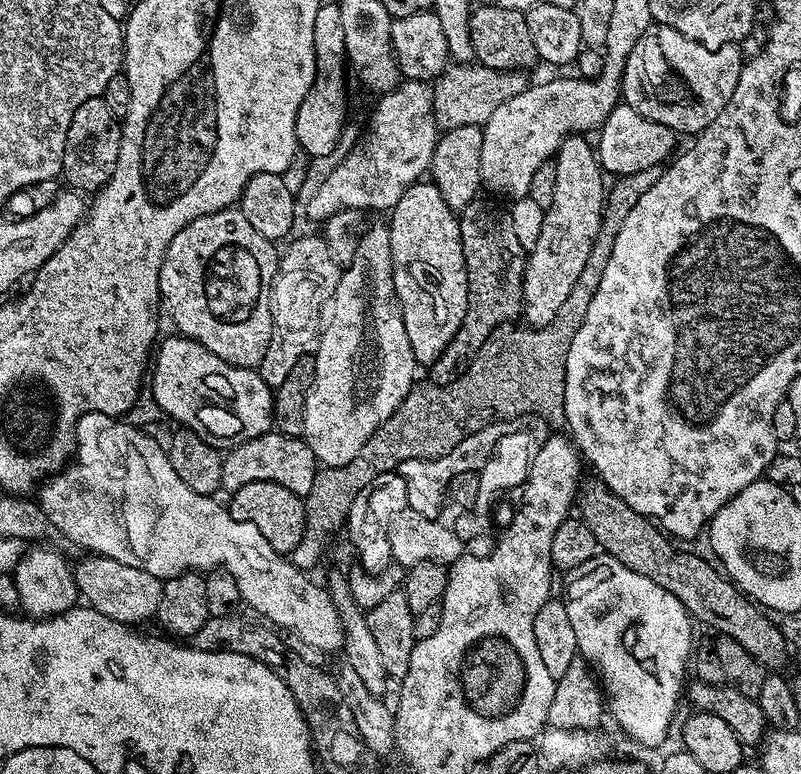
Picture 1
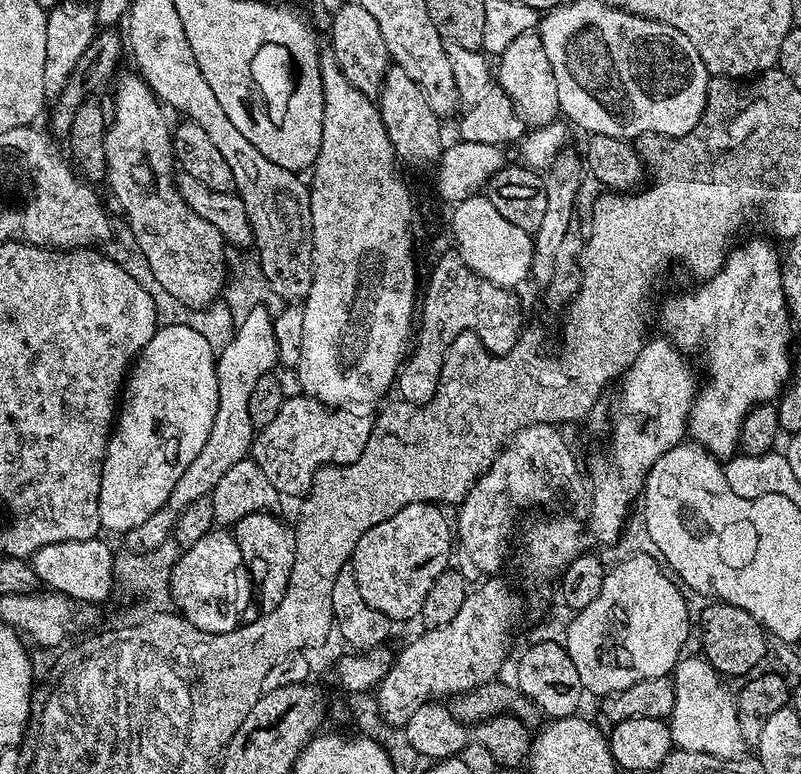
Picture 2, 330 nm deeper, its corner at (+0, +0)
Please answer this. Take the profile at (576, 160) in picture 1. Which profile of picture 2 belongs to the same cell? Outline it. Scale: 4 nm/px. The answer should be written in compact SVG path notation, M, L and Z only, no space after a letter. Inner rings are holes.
M533 30L514 38L510 46L498 58L494 68L494 80L498 87L514 102L516 113L524 119L529 129L554 123L561 115L558 102L558 81L554 79L554 66L546 58L539 31Z

